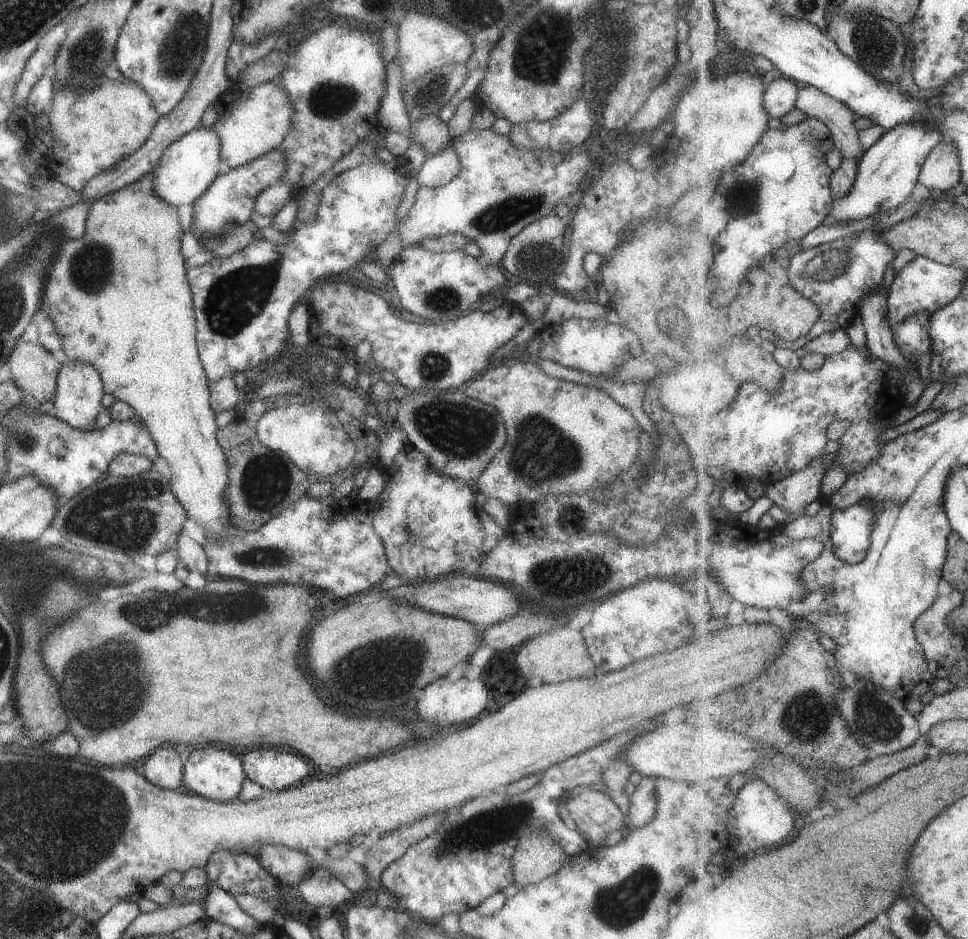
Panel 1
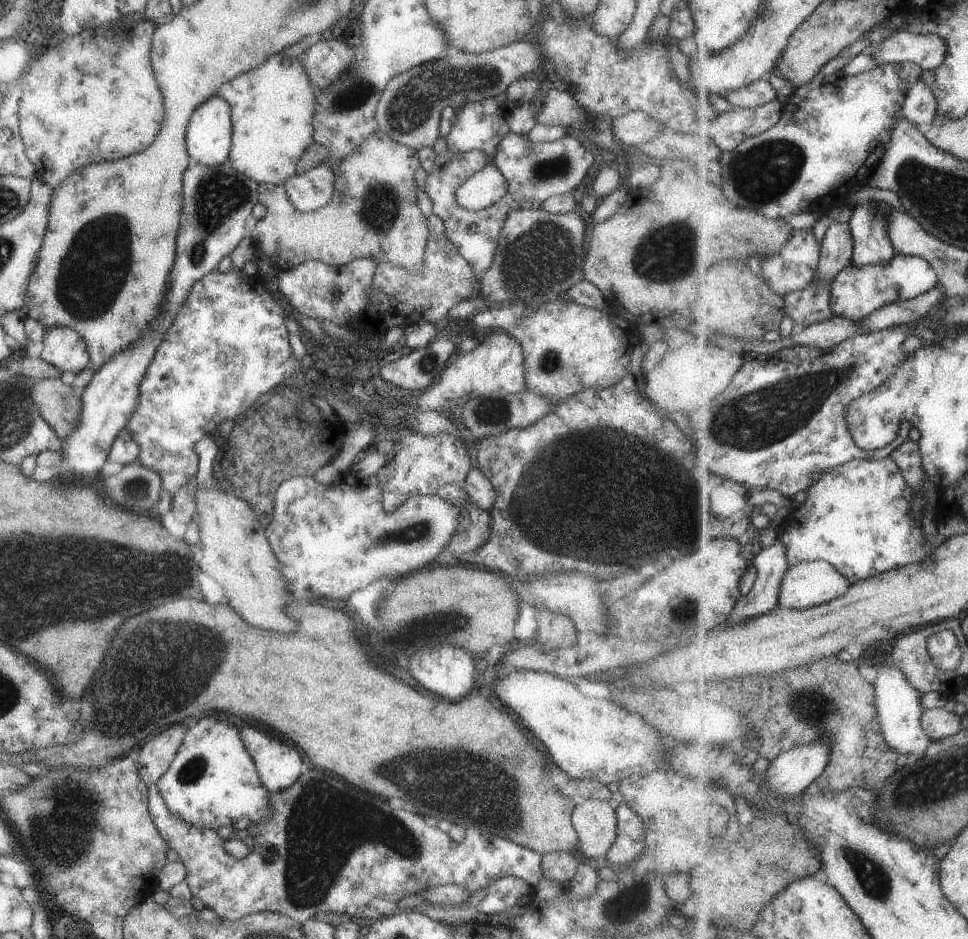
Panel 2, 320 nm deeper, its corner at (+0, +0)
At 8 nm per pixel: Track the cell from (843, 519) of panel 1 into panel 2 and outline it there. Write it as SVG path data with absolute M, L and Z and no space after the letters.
M891 456L849 461L831 469L810 486L804 503L792 507L785 524L779 528L779 540L784 544L789 566L803 561L827 561L855 584L879 573L923 562L939 545L935 544L934 536L925 536L921 519L912 513L915 501L916 490Z

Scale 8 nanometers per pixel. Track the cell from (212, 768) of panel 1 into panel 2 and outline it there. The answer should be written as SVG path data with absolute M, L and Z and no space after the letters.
M201 716L186 723L186 731L178 751L167 770L155 782L155 786L170 814L179 815L184 823L196 829L215 831L219 827L231 826L233 832L248 831L249 826L263 822L268 812L268 790L261 784L253 761L241 742L240 734L231 724L213 716Z

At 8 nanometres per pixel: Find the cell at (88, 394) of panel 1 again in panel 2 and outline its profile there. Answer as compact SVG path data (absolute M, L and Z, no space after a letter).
M54 326L40 341L43 346L38 357L65 372L66 377L83 370L89 360L86 344L72 328Z

